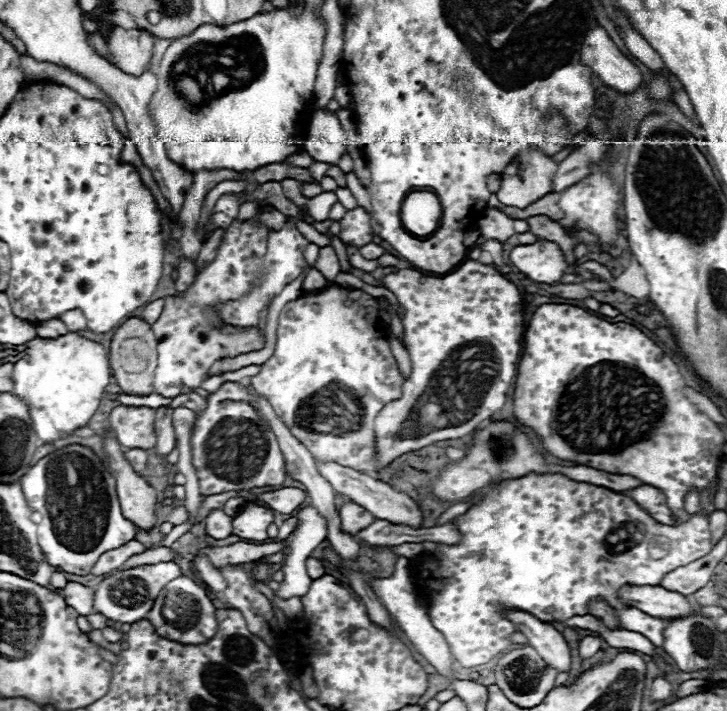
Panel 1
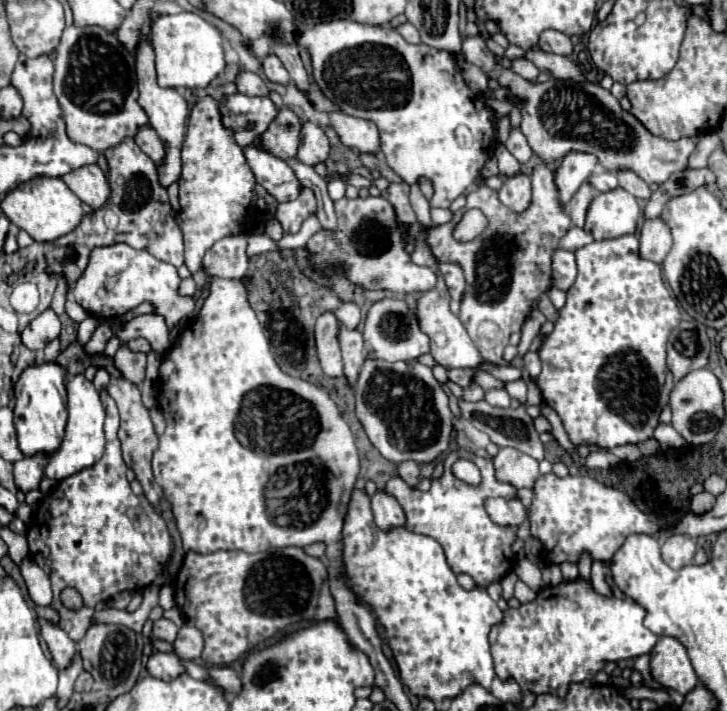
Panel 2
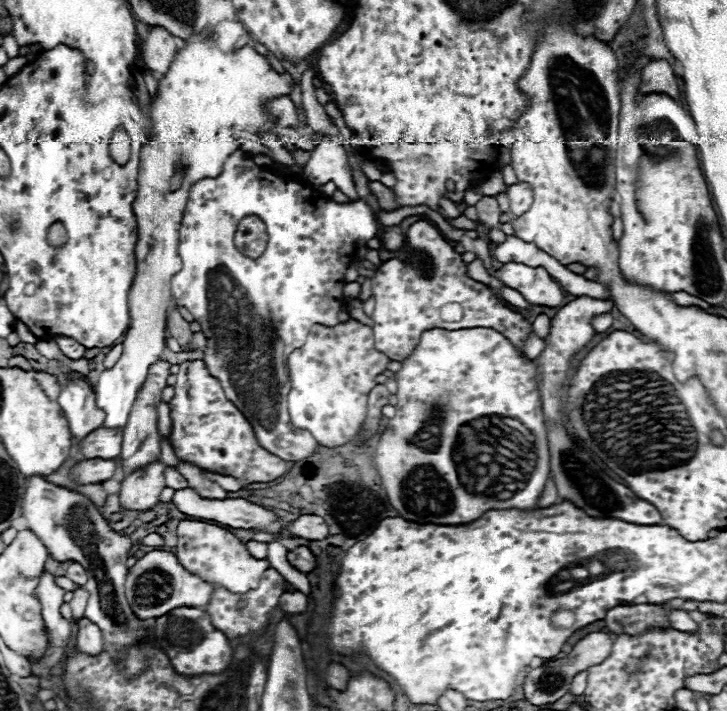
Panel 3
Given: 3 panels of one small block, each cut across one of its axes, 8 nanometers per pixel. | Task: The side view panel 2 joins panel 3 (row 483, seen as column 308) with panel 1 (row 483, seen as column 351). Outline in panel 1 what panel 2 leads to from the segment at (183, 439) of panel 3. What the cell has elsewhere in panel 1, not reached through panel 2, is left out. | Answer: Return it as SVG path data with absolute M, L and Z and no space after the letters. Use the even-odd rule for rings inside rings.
M224 400L216 406L206 406L206 410L200 414L200 418L194 424L192 432L192 464L196 468L196 476L200 482L200 494L210 496L210 494L220 494L220 492L230 492L230 490L252 490L258 486L278 486L286 480L286 464L284 464L284 454L278 446L278 440L268 426L266 420L256 412L256 408L250 402L234 402L234 400Z

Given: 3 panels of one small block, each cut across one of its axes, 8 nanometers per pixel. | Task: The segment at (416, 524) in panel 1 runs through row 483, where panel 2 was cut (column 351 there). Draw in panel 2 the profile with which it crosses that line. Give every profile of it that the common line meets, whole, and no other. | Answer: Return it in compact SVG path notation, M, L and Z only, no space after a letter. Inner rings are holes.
M340 324L338 342L340 342L340 348L342 348L342 358L344 358L344 374L350 382L350 386L354 386L358 372L360 372L364 358L366 358L362 334L358 330L348 330L344 324Z

